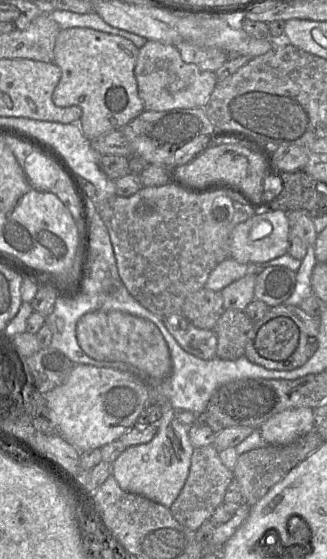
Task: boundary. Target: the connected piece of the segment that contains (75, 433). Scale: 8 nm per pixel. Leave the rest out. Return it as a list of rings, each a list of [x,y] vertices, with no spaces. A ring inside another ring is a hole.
[[[76,364],[67,379],[59,386],[45,394],[50,420],[54,424],[54,432],[59,433],[80,453],[102,448],[108,443],[118,440],[131,430],[141,412],[151,403],[148,388],[132,374],[109,367],[97,367],[89,364]]]

